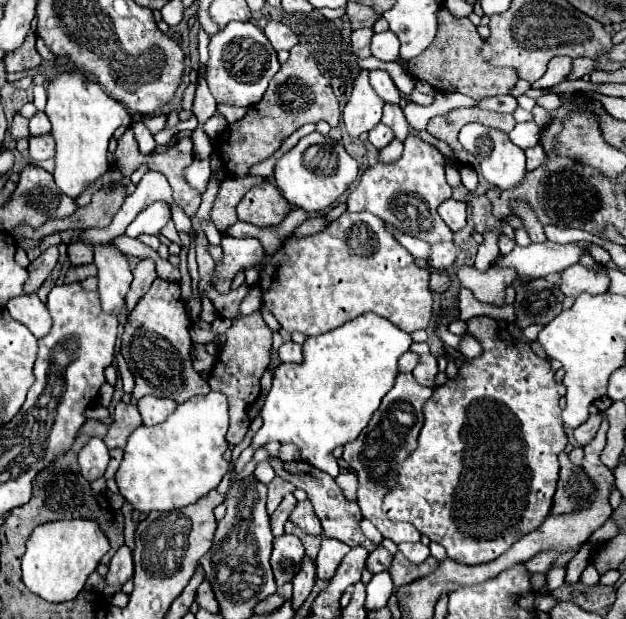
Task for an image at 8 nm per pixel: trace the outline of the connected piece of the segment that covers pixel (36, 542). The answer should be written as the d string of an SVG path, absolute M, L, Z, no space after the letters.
M73 519L73 521L55 521L37 527L23 555L23 583L25 587L51 603L63 603L75 599L83 589L85 579L99 565L99 559L109 551L109 541L95 521Z

